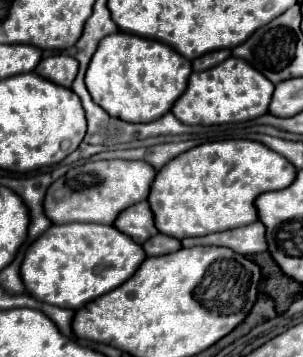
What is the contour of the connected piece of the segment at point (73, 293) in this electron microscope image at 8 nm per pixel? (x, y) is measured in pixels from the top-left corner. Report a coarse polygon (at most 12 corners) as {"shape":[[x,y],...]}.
{"shape":[[52,225],[20,275],[80,309],[126,283],[144,249],[114,225]]}

